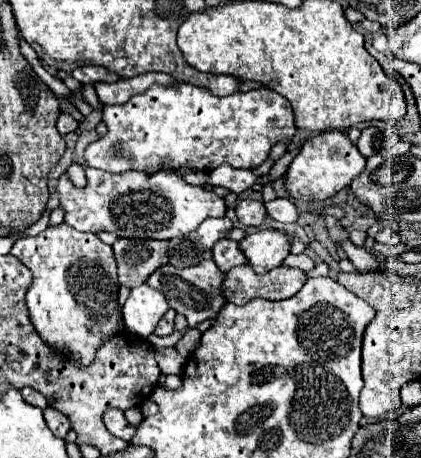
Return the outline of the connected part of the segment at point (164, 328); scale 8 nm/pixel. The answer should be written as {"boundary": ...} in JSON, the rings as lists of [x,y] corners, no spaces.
{"boundary":[[[169,310],[167,316],[163,316],[163,320],[157,324],[155,334],[157,334],[157,336],[167,336],[167,334],[171,334],[171,332],[175,330],[175,328],[173,328],[173,320],[175,320],[175,312]]]}

